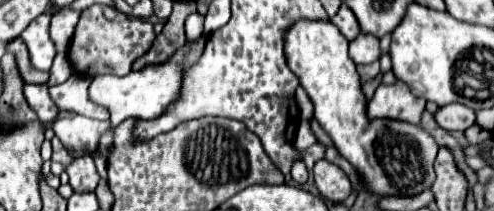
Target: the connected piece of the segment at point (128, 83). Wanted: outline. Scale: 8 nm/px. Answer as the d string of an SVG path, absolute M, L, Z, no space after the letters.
M199 37L197 41L187 41L181 49L177 49L173 53L173 57L169 57L169 61L145 65L143 69L131 71L129 75L123 75L123 77L111 75L113 91L97 91L101 95L97 99L101 99L101 101L95 101L109 109L111 121L110 129L99 140L97 152L107 159L109 147L113 144L113 131L123 119L127 119L127 117L139 117L139 119L161 117L161 113L165 113L167 107L173 105L177 101L177 97L181 97L181 85L183 85L185 71L189 71L199 61L199 57L203 55L203 47L205 47L205 37Z

